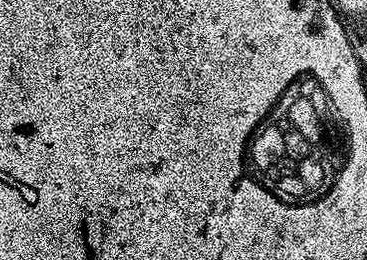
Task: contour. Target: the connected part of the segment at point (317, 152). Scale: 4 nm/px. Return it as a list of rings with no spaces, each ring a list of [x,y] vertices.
[[[302,78],[292,81],[290,89],[254,133],[248,156],[258,167],[257,179],[277,200],[313,204],[333,186],[344,160],[340,151],[343,144],[344,132],[326,92],[313,79]]]

